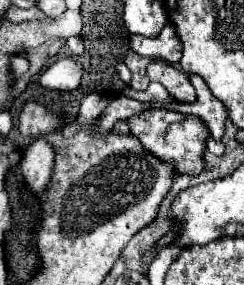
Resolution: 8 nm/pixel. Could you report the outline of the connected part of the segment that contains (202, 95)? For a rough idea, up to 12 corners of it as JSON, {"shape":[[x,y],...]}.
{"shape":[[189,73],[197,91],[191,104],[173,102],[165,109],[199,117],[215,141],[223,137],[227,111],[209,93],[199,75]]}

